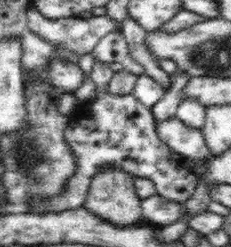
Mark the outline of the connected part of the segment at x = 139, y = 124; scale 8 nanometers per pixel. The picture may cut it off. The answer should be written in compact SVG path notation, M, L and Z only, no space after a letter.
M101 87L95 97L93 101L75 107L64 134L65 142L75 155L75 175L69 177L61 195L29 199L31 212L59 213L82 207L91 179L107 167L118 167L134 178L150 179L155 184L156 193L167 200L182 204L187 201L198 185L194 163L159 139L151 110L132 93L110 95L105 87Z

